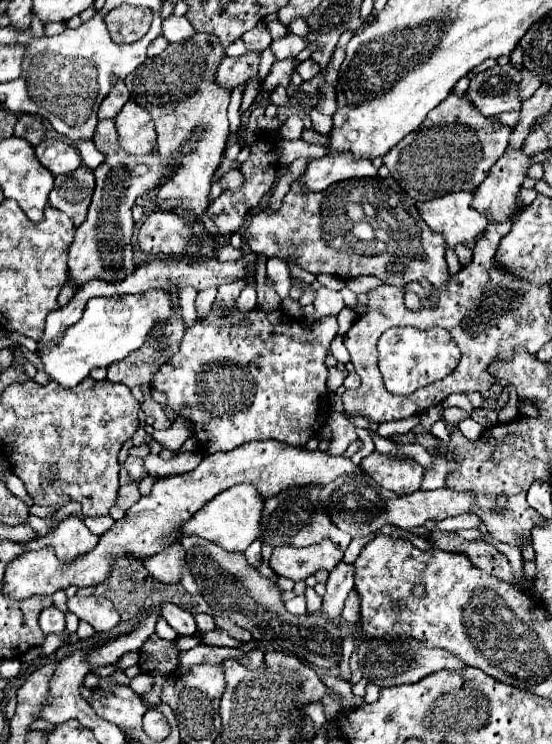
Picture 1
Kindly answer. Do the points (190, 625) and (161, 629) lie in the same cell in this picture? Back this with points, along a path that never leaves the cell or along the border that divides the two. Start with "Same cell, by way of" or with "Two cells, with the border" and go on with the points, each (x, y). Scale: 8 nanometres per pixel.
Two cells, with the border (161, 615), (166, 619), (166, 622), (168, 622), (168, 624), (170, 624), (170, 626), (174, 628), (174, 630), (179, 634), (179, 636)

